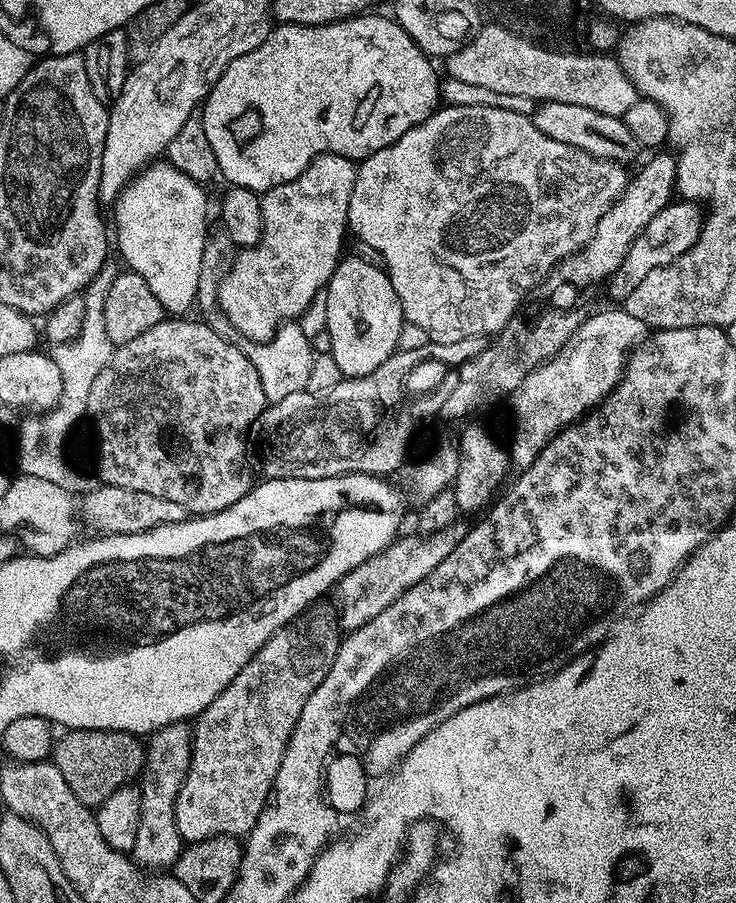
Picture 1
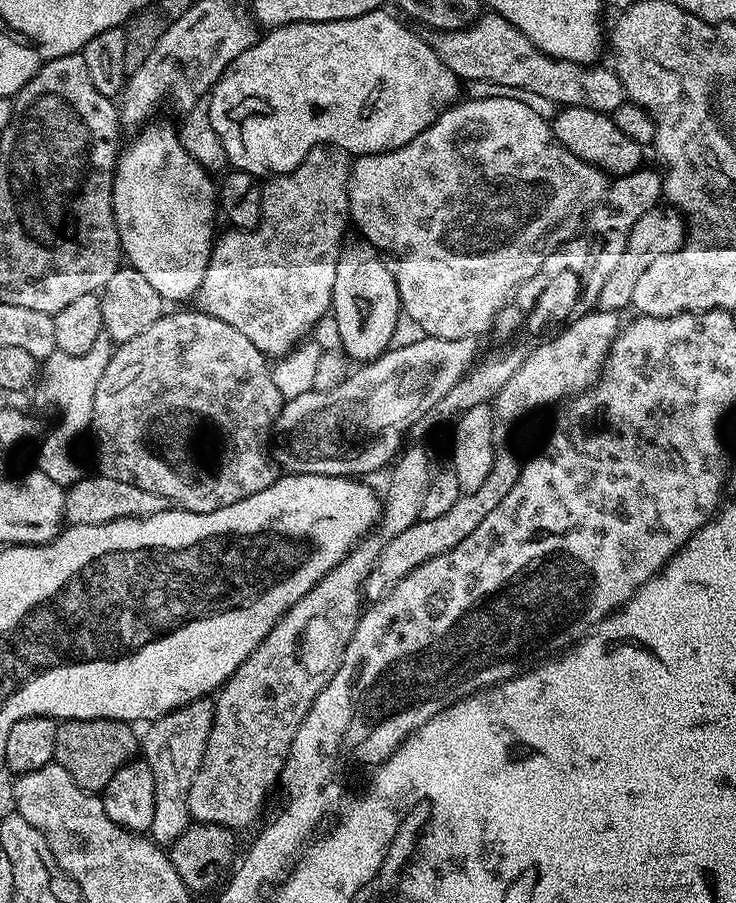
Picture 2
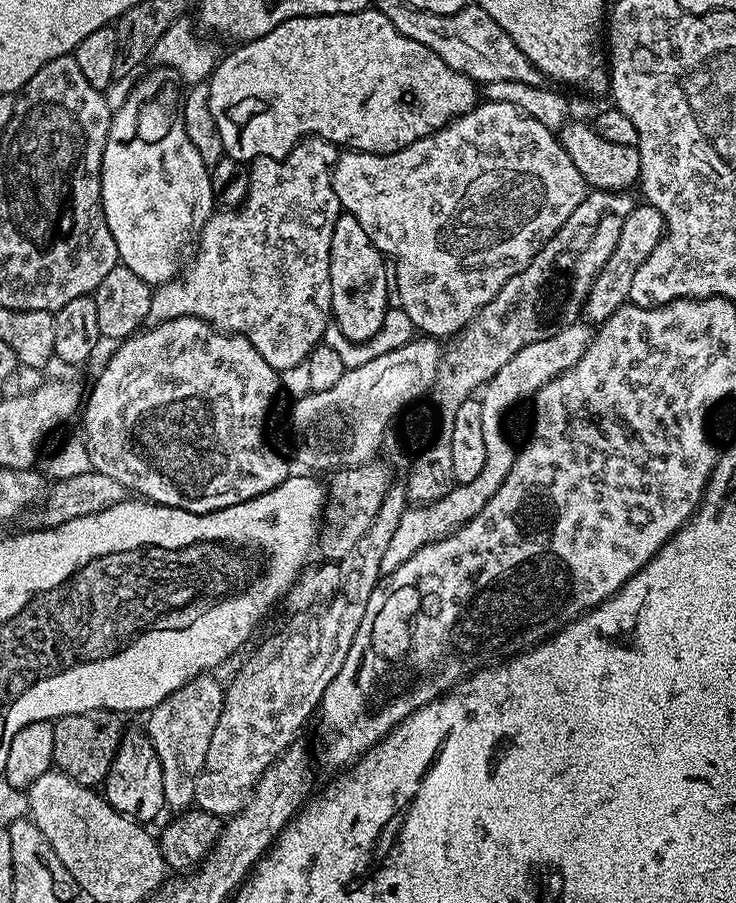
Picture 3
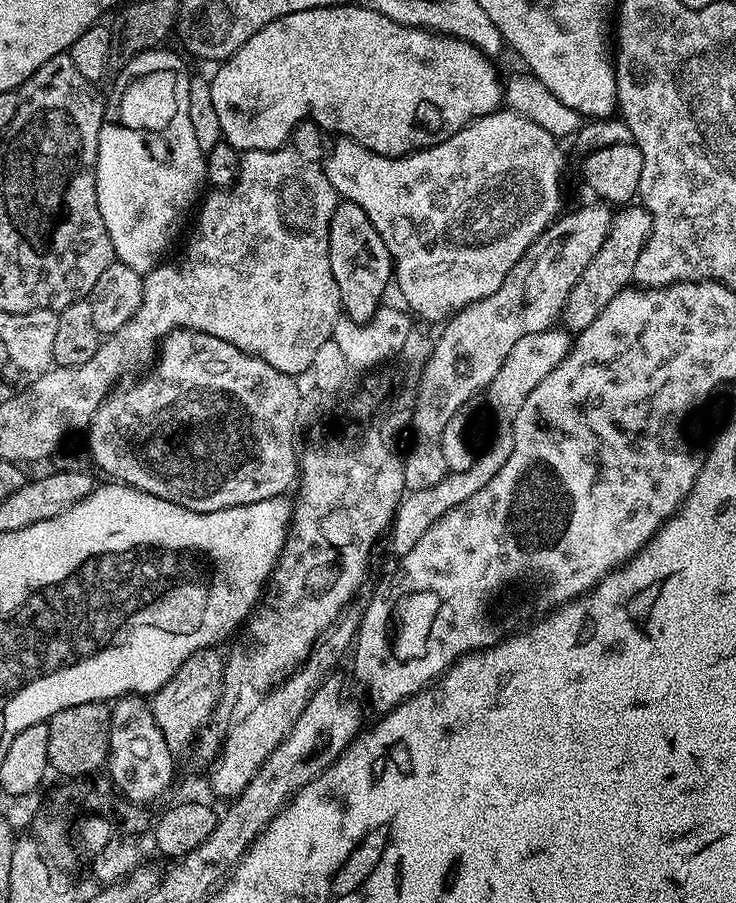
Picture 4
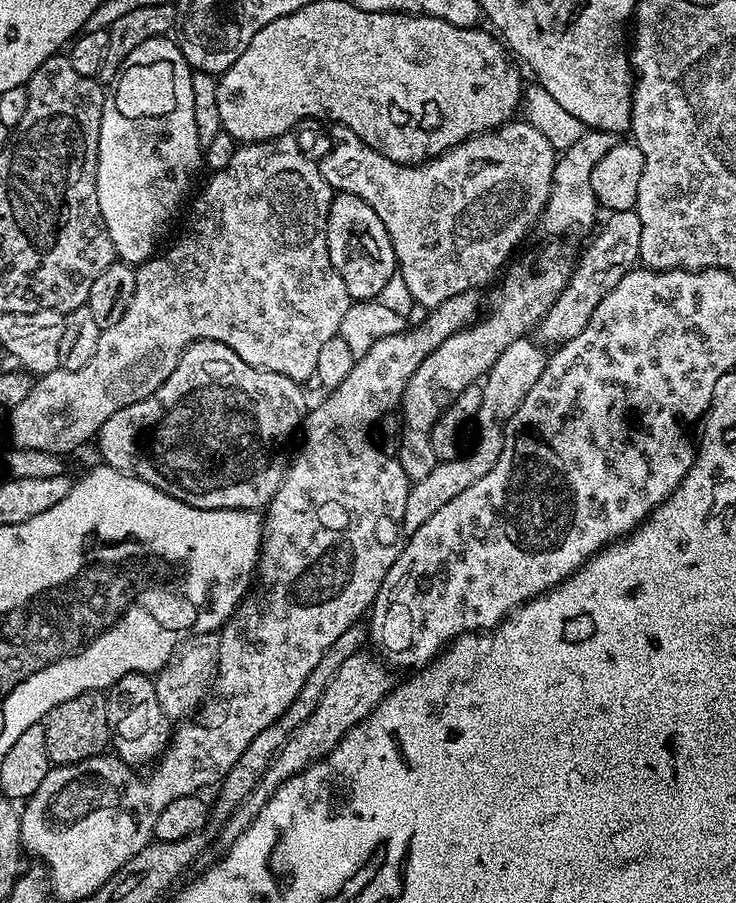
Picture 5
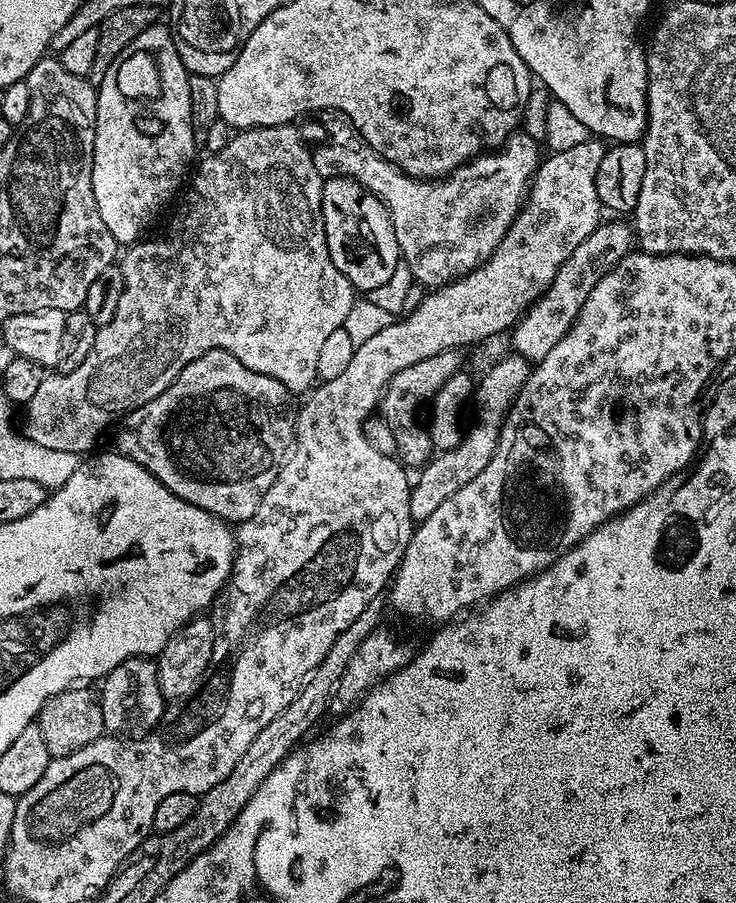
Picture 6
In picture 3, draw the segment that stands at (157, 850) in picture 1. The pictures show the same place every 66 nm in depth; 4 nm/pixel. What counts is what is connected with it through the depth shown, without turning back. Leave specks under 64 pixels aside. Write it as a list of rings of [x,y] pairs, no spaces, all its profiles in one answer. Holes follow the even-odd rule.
[[[201,674],[186,686],[180,687],[152,708],[147,715],[146,731],[162,765],[163,796],[165,805],[174,812],[189,809],[195,801],[198,774],[205,765],[210,739],[224,709],[223,683]]]

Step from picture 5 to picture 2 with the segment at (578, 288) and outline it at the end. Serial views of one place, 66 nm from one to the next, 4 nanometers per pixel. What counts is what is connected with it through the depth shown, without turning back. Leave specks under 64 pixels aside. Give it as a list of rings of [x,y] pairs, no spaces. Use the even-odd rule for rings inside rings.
[[[657,206],[651,208],[646,214],[642,214],[642,218],[638,218],[638,222],[634,222],[634,230],[630,230],[630,238],[626,242],[626,250],[622,254],[618,266],[610,274],[610,278],[601,279],[598,287],[598,308],[601,312],[614,312],[617,314],[623,313],[623,308],[626,309],[631,305],[634,298],[634,285],[638,283],[638,278],[650,267],[650,262],[654,262],[654,258],[662,258],[662,254],[670,254],[674,250],[678,250],[684,244],[686,235],[686,221],[675,208],[671,206]]]

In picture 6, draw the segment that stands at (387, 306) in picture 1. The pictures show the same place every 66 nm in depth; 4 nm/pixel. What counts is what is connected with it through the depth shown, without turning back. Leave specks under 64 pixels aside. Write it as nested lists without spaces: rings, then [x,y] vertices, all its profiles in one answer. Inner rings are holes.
[[[329,176],[322,190],[322,222],[330,258],[357,293],[365,294],[389,281],[402,257],[386,206],[377,196],[349,176]]]

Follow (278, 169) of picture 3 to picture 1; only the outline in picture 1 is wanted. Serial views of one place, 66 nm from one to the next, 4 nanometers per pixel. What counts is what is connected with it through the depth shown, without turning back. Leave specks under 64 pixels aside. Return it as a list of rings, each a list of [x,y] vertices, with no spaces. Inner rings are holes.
[[[328,152],[324,156],[316,156],[314,162],[310,162],[310,166],[306,166],[306,170],[302,170],[302,174],[298,174],[298,178],[294,178],[290,182],[282,182],[282,186],[274,186],[268,192],[263,193],[260,205],[262,206],[262,222],[264,229],[262,230],[262,238],[260,243],[254,245],[253,248],[239,249],[232,260],[232,265],[228,268],[228,273],[220,280],[220,308],[224,311],[224,316],[245,336],[245,341],[253,344],[266,343],[277,335],[276,332],[283,326],[287,320],[292,320],[295,316],[300,316],[312,303],[317,303],[318,297],[327,289],[328,279],[334,274],[337,264],[342,259],[344,248],[344,232],[349,231],[348,226],[348,207],[350,206],[350,194],[354,190],[354,182],[356,181],[357,165],[351,160],[347,160],[345,156],[339,156],[333,152]]]

